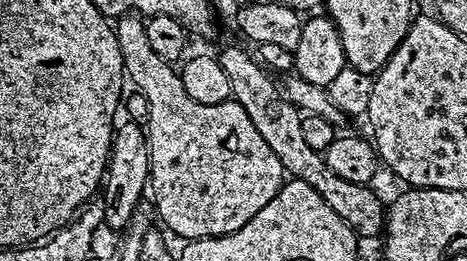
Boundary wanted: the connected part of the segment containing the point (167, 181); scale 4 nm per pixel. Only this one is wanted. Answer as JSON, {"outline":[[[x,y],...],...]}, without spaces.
{"outline":[[[140,17],[117,18],[114,23],[118,47],[122,51],[124,71],[129,82],[140,88],[144,101],[148,104],[148,152],[152,154],[152,176],[150,197],[156,200],[156,213],[164,220],[164,225],[172,233],[184,237],[185,242],[201,241],[207,237],[225,237],[250,223],[286,180],[278,155],[270,151],[266,139],[258,135],[258,127],[250,123],[250,115],[234,100],[217,105],[194,103],[182,87],[179,72],[169,62],[158,59],[150,48],[146,36],[145,20]]]}

